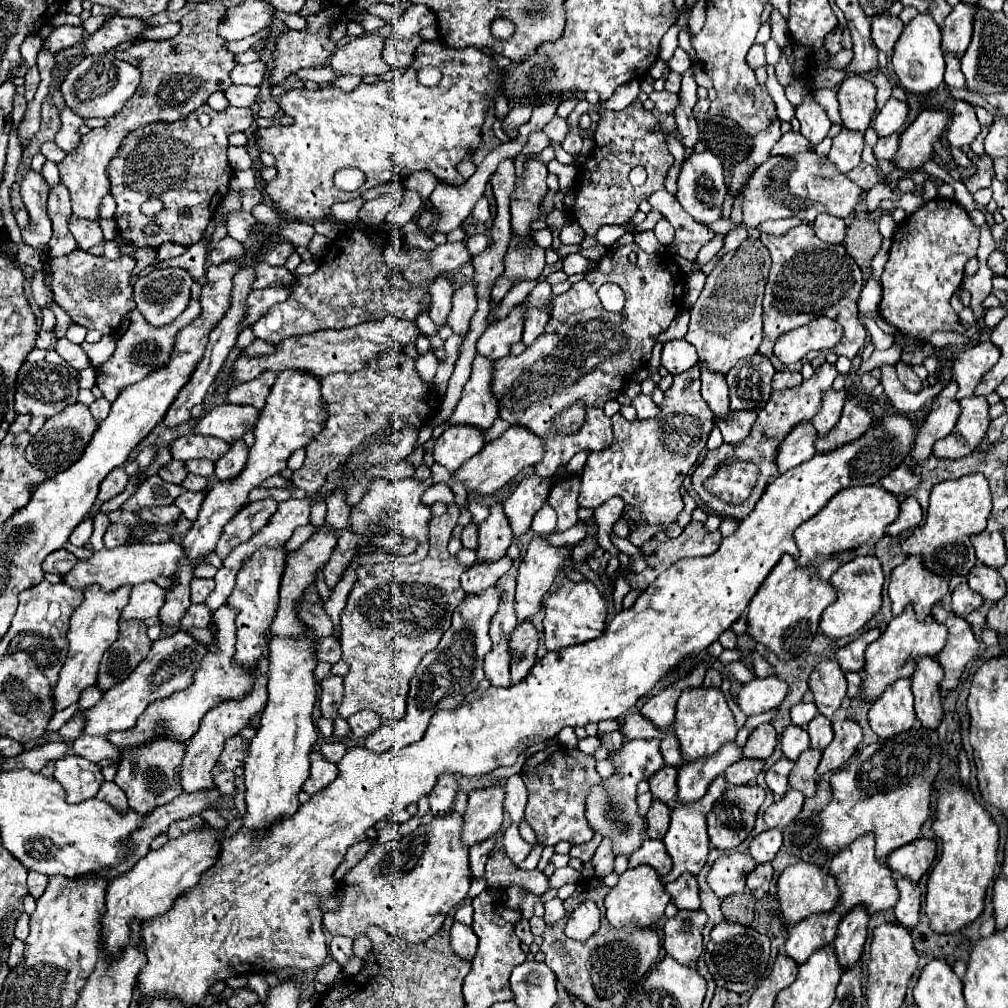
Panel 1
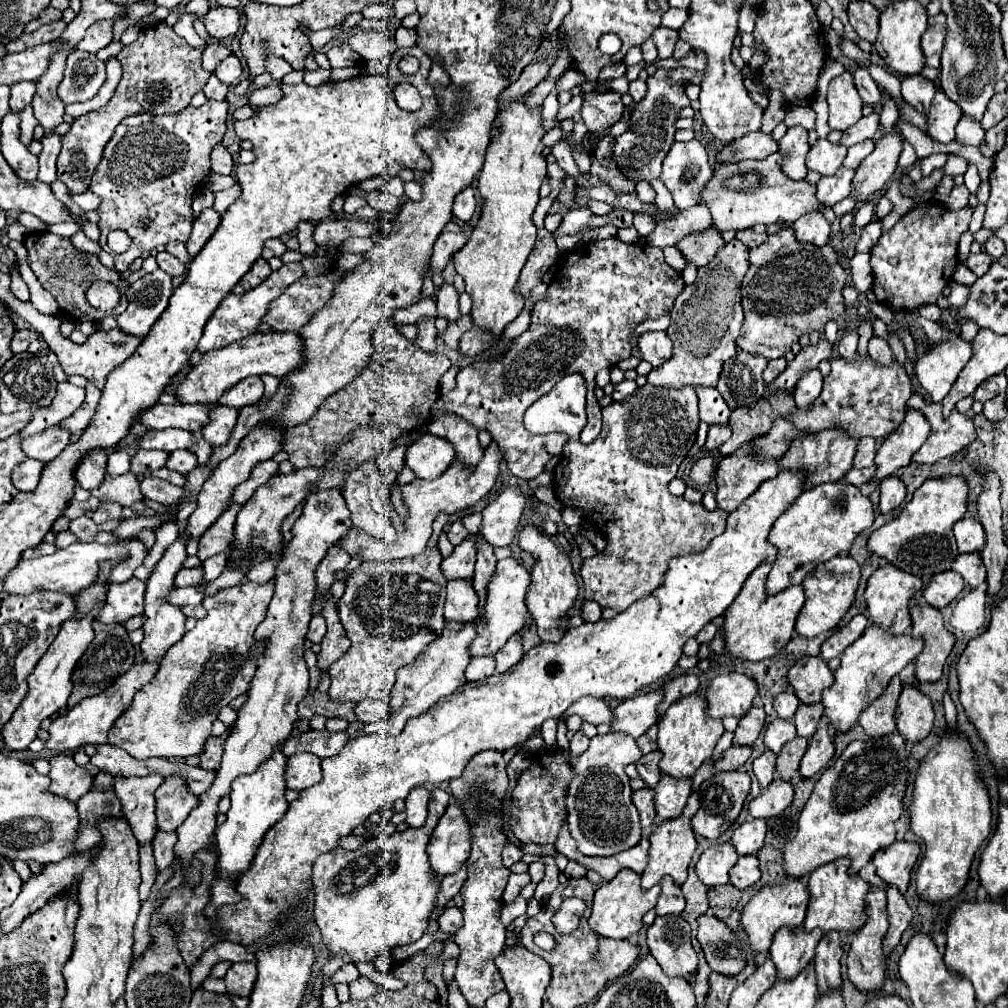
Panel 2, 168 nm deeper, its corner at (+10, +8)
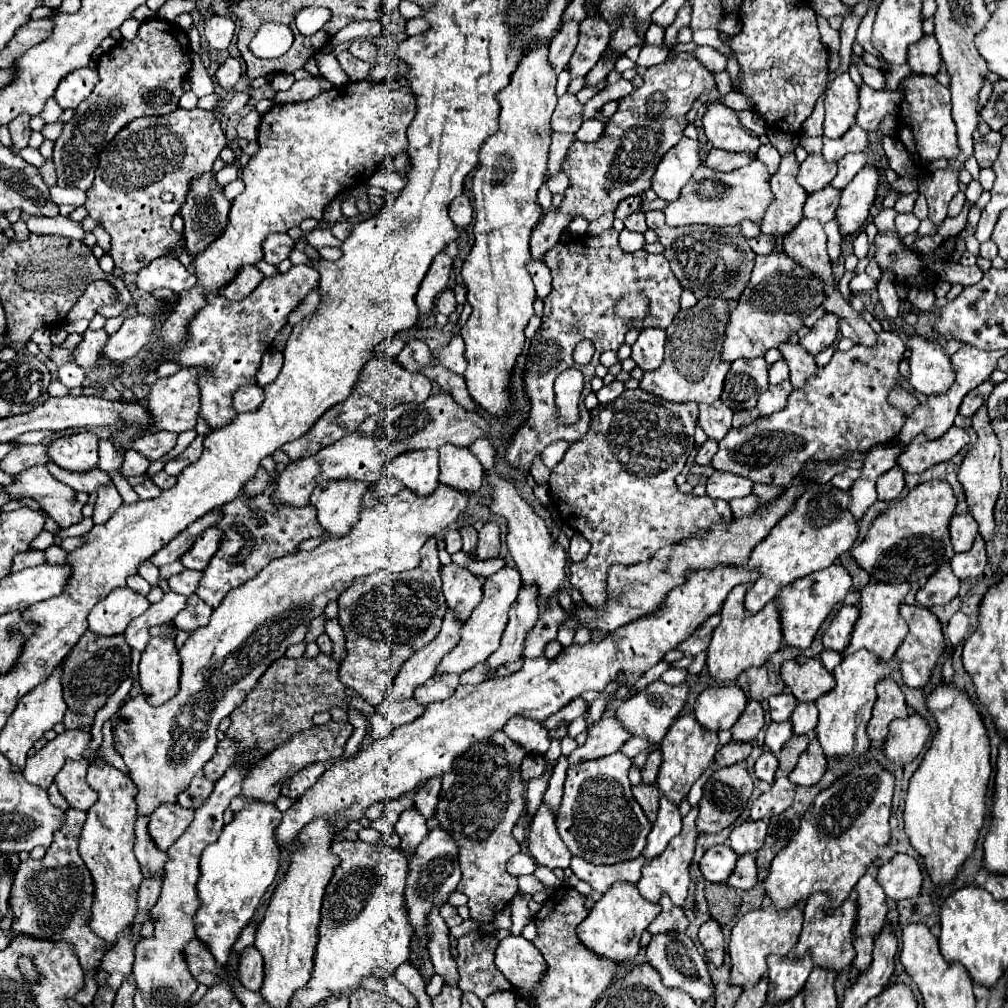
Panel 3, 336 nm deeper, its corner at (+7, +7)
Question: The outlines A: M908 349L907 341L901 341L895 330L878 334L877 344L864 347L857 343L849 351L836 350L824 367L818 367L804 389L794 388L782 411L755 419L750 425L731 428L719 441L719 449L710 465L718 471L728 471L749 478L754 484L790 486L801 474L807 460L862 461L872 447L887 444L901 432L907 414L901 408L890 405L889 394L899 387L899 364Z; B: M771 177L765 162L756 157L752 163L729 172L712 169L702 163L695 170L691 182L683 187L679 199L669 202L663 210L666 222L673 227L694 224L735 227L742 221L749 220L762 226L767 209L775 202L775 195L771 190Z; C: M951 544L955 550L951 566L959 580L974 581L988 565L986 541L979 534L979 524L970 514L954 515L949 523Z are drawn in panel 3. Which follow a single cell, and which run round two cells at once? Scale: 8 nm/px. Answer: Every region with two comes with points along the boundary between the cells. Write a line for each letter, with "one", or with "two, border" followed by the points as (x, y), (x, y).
A: one
B: one
C: two, border (978, 533), (968, 550), (955, 554)

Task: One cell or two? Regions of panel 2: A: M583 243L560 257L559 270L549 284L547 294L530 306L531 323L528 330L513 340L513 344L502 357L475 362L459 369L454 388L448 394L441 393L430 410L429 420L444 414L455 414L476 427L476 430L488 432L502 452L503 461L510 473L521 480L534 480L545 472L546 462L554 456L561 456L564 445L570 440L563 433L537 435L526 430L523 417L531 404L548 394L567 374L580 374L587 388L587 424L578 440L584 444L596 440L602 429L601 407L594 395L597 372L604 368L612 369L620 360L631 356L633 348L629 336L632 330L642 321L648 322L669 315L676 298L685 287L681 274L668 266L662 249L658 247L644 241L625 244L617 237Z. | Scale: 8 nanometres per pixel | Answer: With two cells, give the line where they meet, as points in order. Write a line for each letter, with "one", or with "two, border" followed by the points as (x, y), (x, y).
A: one

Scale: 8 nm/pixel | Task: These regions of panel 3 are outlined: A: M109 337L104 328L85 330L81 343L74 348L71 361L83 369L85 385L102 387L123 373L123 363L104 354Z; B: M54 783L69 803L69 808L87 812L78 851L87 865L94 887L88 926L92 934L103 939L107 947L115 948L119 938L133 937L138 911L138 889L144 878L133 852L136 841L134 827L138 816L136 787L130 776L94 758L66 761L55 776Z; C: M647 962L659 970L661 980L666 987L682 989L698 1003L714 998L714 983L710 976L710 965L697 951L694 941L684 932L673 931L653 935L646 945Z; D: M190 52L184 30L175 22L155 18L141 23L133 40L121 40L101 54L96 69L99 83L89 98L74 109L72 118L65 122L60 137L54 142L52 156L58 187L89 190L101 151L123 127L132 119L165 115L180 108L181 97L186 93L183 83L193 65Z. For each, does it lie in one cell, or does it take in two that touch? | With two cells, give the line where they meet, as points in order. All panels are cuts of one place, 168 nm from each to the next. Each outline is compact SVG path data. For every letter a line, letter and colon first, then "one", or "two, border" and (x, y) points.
A: one
B: two, border (90, 760), (86, 768), (85, 779), (96, 792), (97, 797), (87, 811)
C: one
D: one

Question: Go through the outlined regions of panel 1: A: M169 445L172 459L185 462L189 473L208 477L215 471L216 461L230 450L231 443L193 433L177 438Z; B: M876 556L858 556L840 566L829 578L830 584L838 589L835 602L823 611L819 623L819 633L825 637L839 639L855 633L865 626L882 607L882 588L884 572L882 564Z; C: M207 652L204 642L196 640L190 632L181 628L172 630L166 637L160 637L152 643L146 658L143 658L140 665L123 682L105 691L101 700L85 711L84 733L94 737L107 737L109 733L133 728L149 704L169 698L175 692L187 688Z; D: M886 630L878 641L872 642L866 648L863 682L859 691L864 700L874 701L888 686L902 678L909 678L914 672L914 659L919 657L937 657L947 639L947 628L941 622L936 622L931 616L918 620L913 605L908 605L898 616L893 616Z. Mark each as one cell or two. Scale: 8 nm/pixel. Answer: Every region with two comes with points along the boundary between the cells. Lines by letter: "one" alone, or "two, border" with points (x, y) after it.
A: two, border (185, 462), (199, 457), (206, 457), (215, 462)
B: one
C: one
D: one

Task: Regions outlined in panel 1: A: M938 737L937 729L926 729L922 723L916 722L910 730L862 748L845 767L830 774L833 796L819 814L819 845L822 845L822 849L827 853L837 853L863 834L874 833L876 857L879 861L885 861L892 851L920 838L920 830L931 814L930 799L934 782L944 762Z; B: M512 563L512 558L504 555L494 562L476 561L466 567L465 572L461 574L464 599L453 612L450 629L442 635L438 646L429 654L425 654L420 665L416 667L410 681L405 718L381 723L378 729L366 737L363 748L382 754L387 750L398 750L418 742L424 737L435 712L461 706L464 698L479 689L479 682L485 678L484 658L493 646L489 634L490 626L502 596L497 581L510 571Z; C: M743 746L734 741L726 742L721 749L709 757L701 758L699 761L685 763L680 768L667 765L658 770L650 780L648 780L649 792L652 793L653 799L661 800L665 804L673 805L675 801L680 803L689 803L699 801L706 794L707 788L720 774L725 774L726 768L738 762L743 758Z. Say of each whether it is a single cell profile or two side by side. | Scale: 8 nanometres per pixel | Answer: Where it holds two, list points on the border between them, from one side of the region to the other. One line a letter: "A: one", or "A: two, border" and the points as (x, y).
A: one
B: two, border (496, 584), (485, 587), (480, 592), (465, 594)
C: two, border (679, 768), (676, 779), (677, 800)

